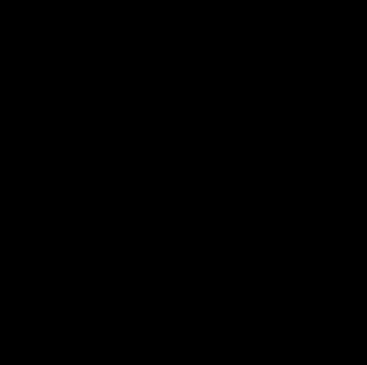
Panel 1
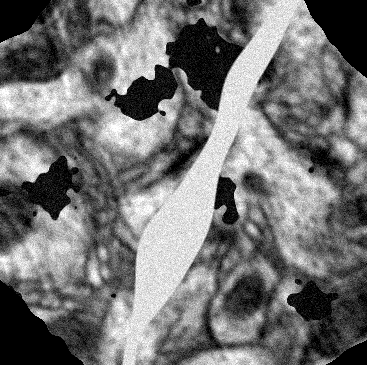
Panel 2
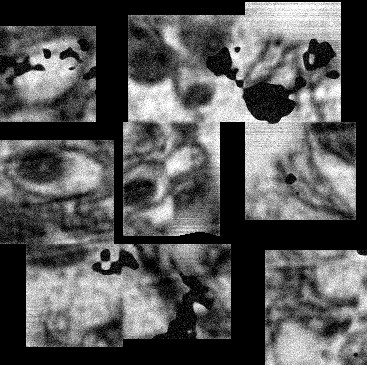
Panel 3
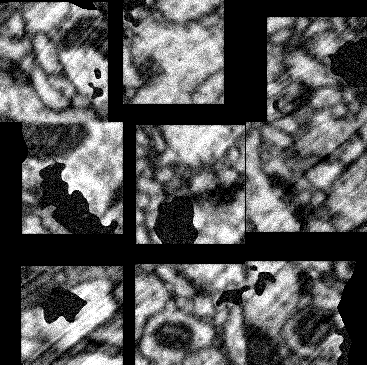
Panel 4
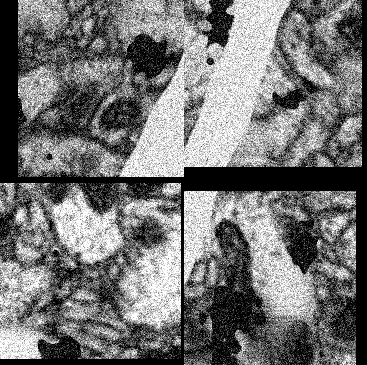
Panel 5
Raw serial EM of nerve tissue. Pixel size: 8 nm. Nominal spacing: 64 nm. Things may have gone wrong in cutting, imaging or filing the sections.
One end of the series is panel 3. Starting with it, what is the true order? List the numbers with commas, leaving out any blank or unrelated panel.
3, 2, 4, 5

